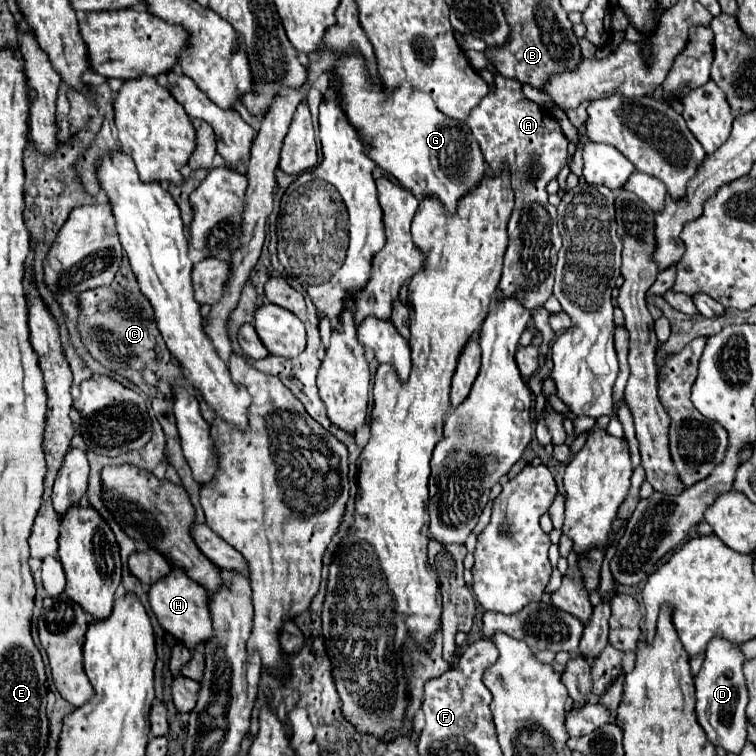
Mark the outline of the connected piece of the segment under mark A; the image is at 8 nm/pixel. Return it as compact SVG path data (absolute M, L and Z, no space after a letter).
M495 74L495 92L489 92L469 114L467 118L469 128L473 130L473 136L479 140L481 150L485 154L487 166L493 172L501 172L503 166L509 168L511 186L515 190L515 208L509 220L509 246L503 260L503 274L499 280L499 292L497 298L509 298L515 296L529 312L543 306L547 298L553 294L553 266L557 264L557 252L561 248L561 234L557 228L557 210L547 202L547 184L551 178L559 174L559 170L567 164L567 138L563 136L559 124L535 102L527 100L521 92L521 82L513 78L503 78Z

